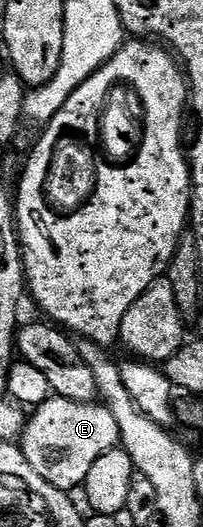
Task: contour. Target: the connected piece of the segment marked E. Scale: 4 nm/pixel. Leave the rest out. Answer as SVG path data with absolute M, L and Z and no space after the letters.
M51 395L29 413L20 447L32 470L40 474L44 483L70 494L73 488L81 489L85 485L88 470L92 470L96 458L119 447L121 439L116 418L112 418L110 411L101 403L81 404L63 396Z

